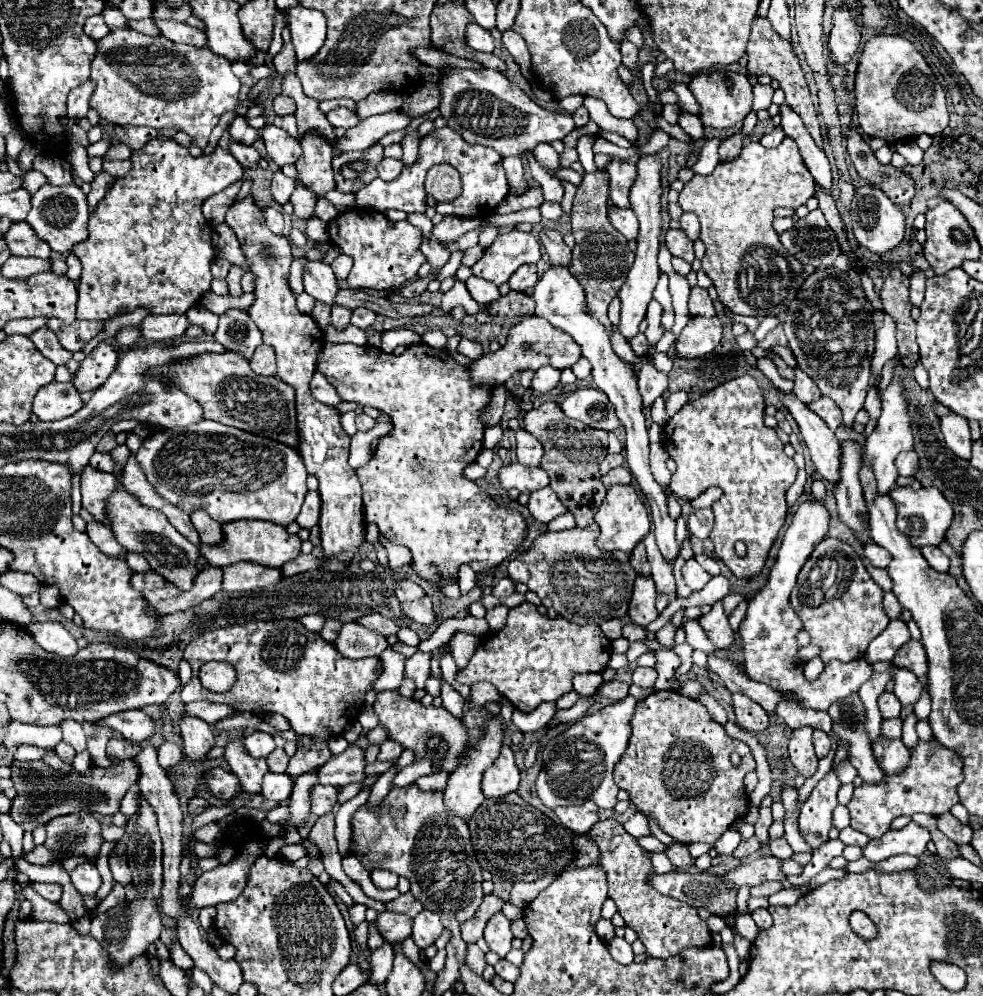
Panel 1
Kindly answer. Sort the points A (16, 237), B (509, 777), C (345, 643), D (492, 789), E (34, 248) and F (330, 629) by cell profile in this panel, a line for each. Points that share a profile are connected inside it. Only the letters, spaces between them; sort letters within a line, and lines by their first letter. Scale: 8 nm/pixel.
A E
B D
C
F

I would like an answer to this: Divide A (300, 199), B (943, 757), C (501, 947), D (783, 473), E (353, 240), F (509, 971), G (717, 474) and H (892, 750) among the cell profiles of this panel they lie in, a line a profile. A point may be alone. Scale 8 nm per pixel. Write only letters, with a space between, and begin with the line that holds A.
A
B
C
D G
E
F
H

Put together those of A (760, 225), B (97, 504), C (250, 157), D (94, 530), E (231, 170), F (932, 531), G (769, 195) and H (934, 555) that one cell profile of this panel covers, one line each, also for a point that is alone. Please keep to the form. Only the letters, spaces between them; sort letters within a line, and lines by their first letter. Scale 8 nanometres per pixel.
A G
B
C
D
E
F
H

